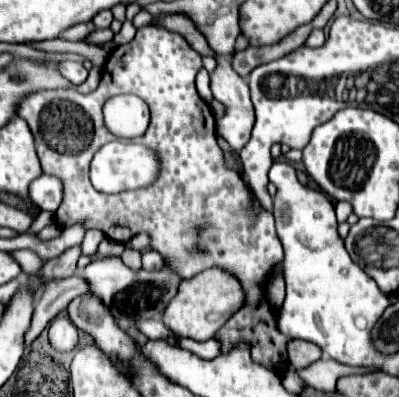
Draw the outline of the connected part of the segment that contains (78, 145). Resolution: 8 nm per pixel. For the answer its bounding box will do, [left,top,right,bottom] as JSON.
[16,25,292,371]

